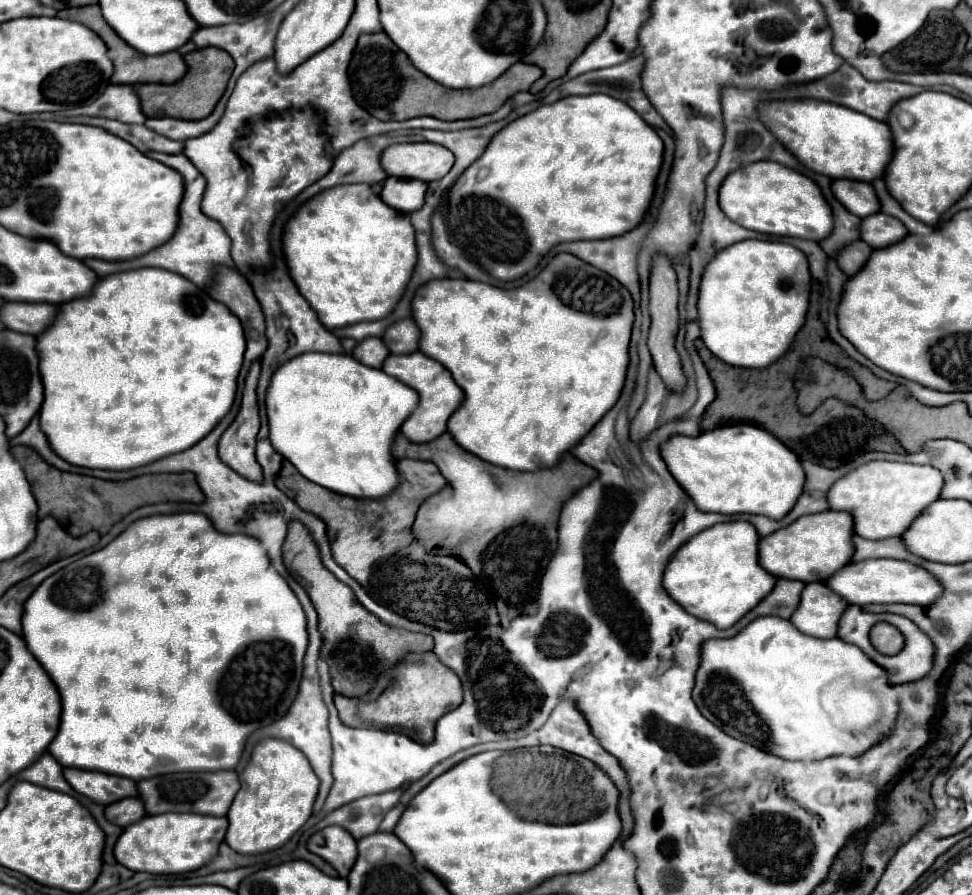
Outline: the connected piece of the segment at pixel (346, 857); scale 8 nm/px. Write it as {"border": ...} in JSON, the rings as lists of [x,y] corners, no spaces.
{"border":[[[328,826],[308,840],[308,850],[322,856],[328,864],[332,864],[340,878],[350,874],[350,866],[354,866],[354,858],[358,858],[356,840],[340,826]]]}

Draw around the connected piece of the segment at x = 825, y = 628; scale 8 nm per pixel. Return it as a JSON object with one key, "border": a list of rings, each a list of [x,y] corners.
{"border":[[[822,582],[806,584],[800,606],[792,614],[790,622],[804,634],[816,638],[834,638],[838,632],[838,618],[844,614],[848,602],[838,598]]]}

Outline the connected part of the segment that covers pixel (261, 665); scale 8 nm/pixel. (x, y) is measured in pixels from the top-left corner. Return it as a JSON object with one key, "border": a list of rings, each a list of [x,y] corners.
{"border":[[[194,512],[140,518],[102,550],[92,552],[46,578],[24,604],[22,636],[62,696],[62,724],[58,736],[48,746],[48,752],[62,766],[118,774],[124,778],[134,778],[134,782],[174,772],[234,770],[244,752],[248,736],[254,730],[286,716],[286,710],[292,706],[298,694],[304,670],[304,654],[308,648],[306,614],[286,580],[270,564],[264,546],[246,534],[222,534],[214,530],[212,522],[204,514]]]}

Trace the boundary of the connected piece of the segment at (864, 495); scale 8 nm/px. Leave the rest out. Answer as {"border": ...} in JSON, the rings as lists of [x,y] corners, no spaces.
{"border":[[[874,460],[834,482],[828,500],[832,510],[844,510],[854,516],[854,532],[858,536],[882,540],[900,538],[910,528],[914,518],[918,518],[926,506],[940,498],[940,492],[942,472],[932,466]]]}

